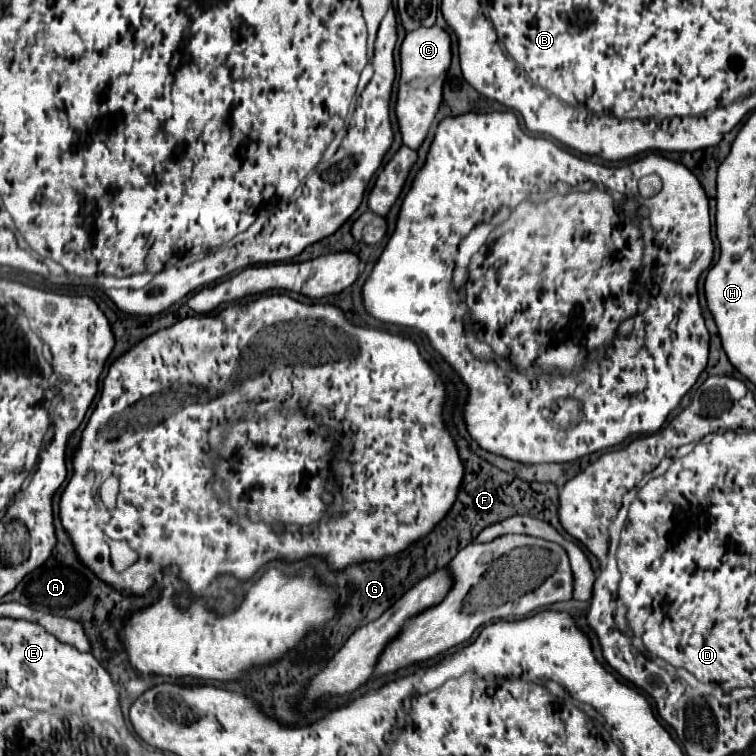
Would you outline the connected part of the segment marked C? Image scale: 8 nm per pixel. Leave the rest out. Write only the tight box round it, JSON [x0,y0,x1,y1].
[397,27,451,149]

